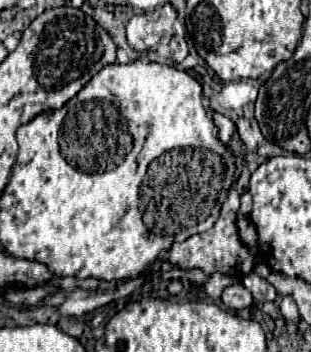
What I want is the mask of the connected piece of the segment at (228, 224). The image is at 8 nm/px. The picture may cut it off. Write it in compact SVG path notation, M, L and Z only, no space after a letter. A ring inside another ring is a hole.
M235 189L229 191L227 201L221 207L221 215L215 221L215 225L199 235L191 235L187 241L183 243L173 243L173 247L167 251L165 259L179 265L181 269L191 269L191 267L199 267L205 271L205 275L209 277L211 273L219 271L219 273L227 273L235 279L243 279L247 273L253 271L255 259L249 253L249 249L241 243L239 233L237 233L237 211L239 211L239 193Z

